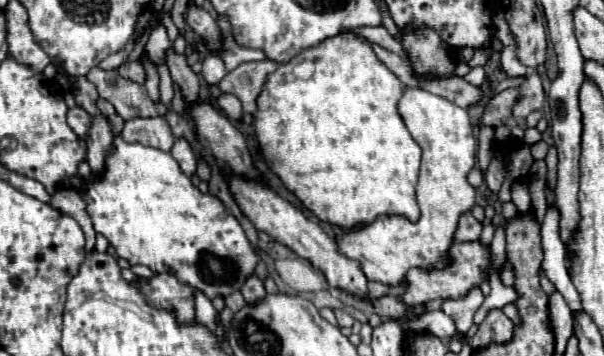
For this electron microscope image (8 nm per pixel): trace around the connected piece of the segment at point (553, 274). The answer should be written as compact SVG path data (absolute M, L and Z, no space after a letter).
M549 204L543 226L541 226L541 242L543 242L543 264L541 264L541 272L543 276L547 276L555 290L565 298L565 302L569 304L569 308L573 312L581 310L581 300L579 300L579 292L575 290L575 286L569 280L567 274L567 262L565 262L565 244L559 236L559 208L555 204Z

